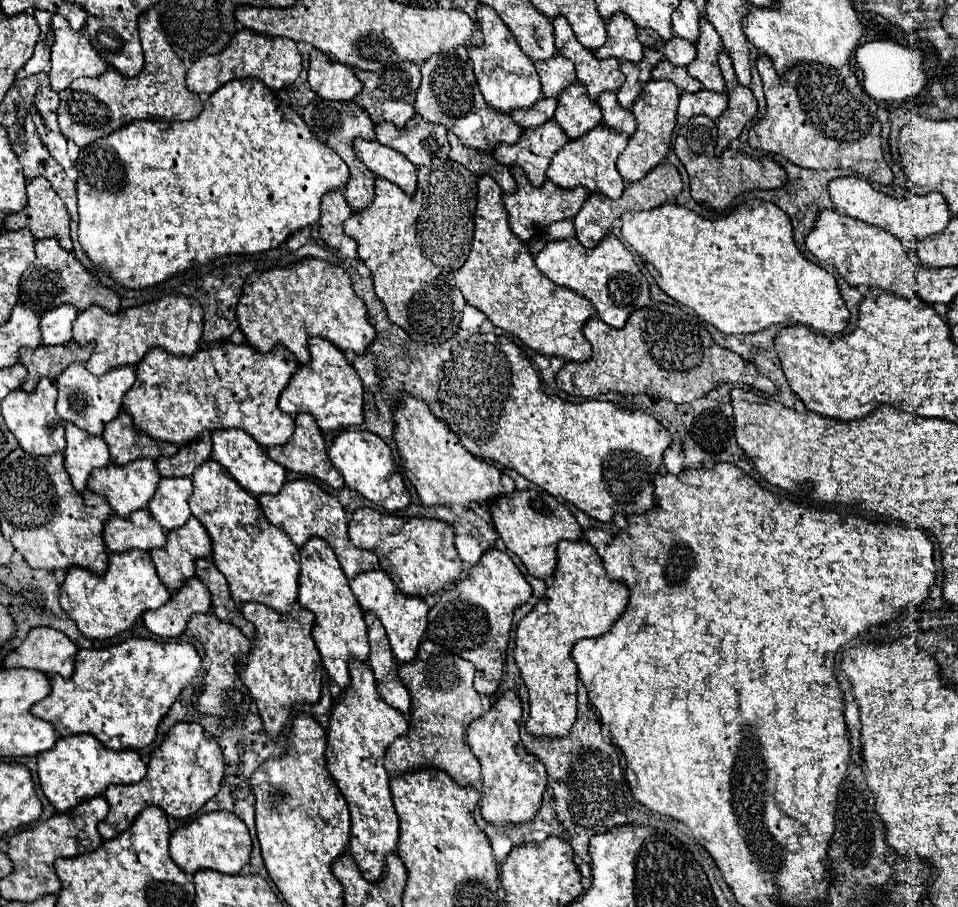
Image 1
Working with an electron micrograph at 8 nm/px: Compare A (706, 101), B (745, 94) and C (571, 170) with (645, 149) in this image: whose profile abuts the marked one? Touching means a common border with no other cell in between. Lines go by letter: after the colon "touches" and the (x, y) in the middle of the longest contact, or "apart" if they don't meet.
A: touches (677, 104)
B: apart
C: touches (618, 157)

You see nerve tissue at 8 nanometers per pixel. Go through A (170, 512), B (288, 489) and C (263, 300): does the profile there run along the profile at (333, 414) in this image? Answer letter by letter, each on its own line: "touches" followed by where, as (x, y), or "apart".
A: apart
B: apart
C: touches (322, 338)

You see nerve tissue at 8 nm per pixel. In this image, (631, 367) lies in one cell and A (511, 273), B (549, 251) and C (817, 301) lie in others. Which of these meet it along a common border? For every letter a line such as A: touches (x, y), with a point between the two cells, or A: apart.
A: touches (587, 341)
B: touches (630, 313)
C: touches (679, 302)

